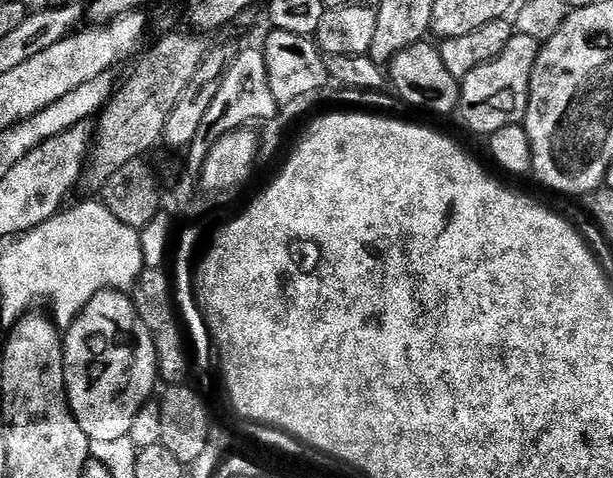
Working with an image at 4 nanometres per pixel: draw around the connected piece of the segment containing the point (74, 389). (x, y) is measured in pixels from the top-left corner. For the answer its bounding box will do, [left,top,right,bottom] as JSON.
[63,291,158,441]

